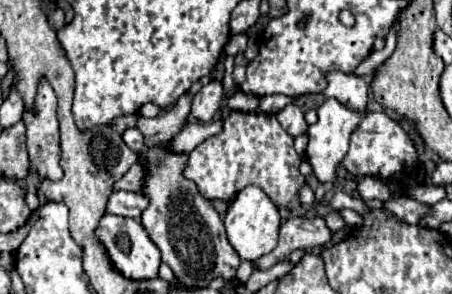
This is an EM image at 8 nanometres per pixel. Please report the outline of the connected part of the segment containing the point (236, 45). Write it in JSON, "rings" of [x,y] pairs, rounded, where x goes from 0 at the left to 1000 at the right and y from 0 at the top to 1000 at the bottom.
{"rings":[[[522,116],[522,122],[509,122],[500,163],[496,163],[496,190],[522,190],[531,170],[544,170],[544,143],[549,129],[540,116]]]}

